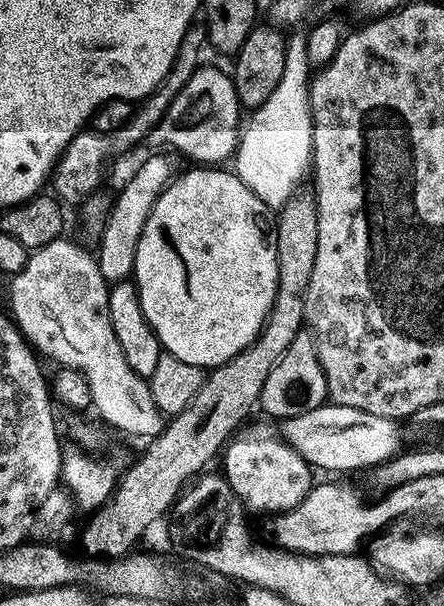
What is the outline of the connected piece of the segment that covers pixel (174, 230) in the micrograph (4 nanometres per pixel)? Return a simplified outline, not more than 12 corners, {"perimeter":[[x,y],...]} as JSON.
{"perimeter":[[231,169],[172,178],[133,272],[166,354],[220,367],[275,300],[277,223]]}

